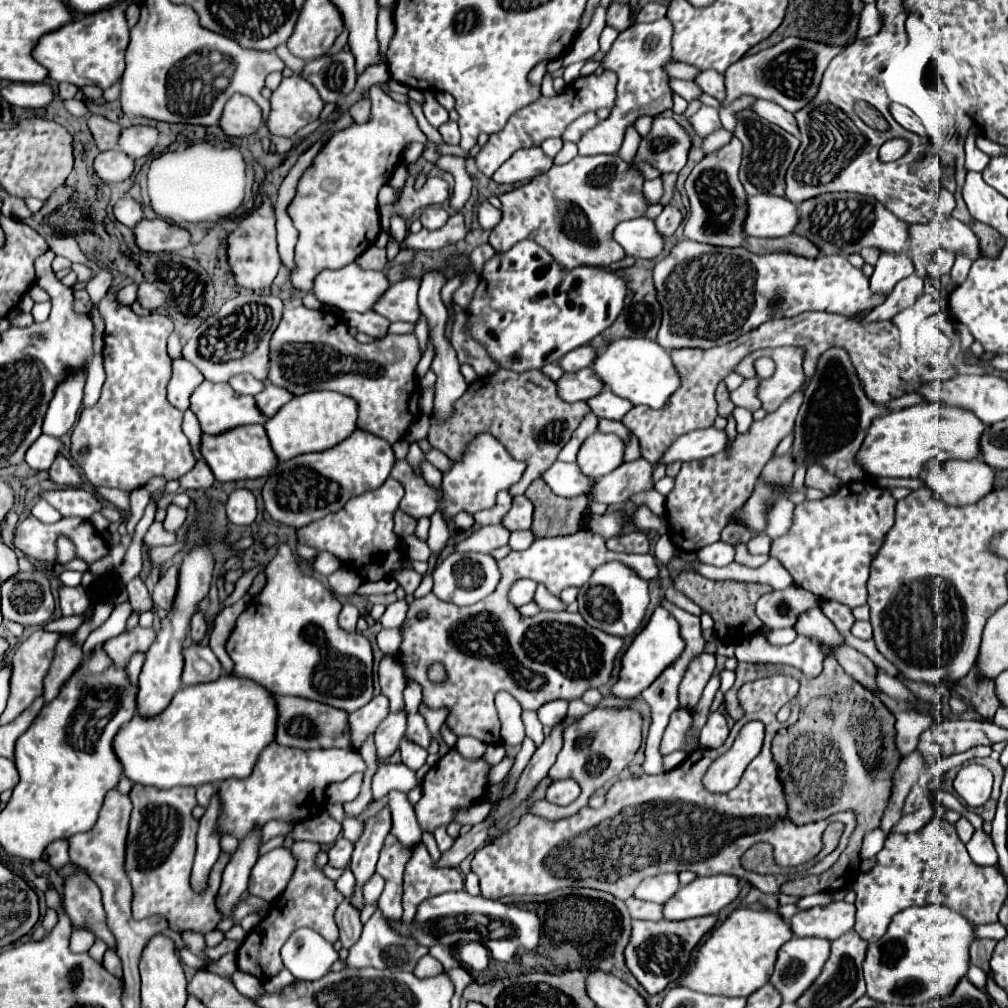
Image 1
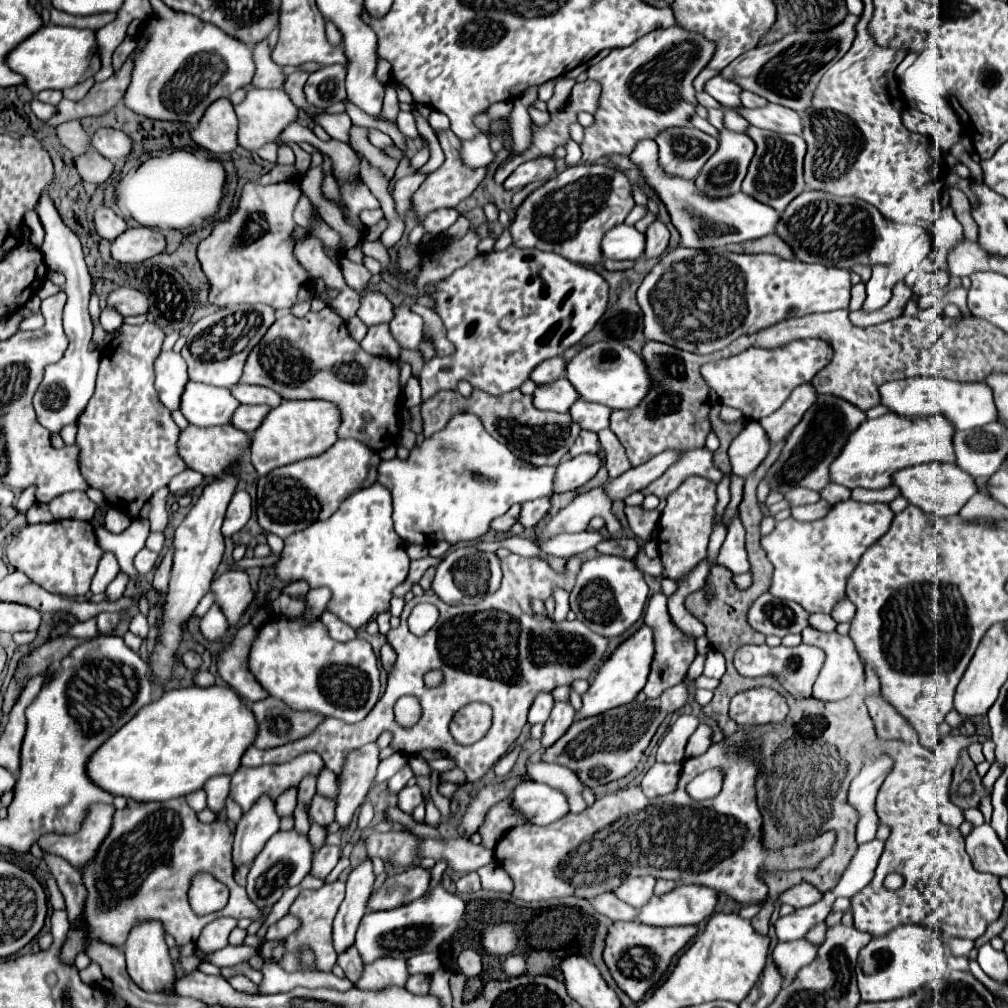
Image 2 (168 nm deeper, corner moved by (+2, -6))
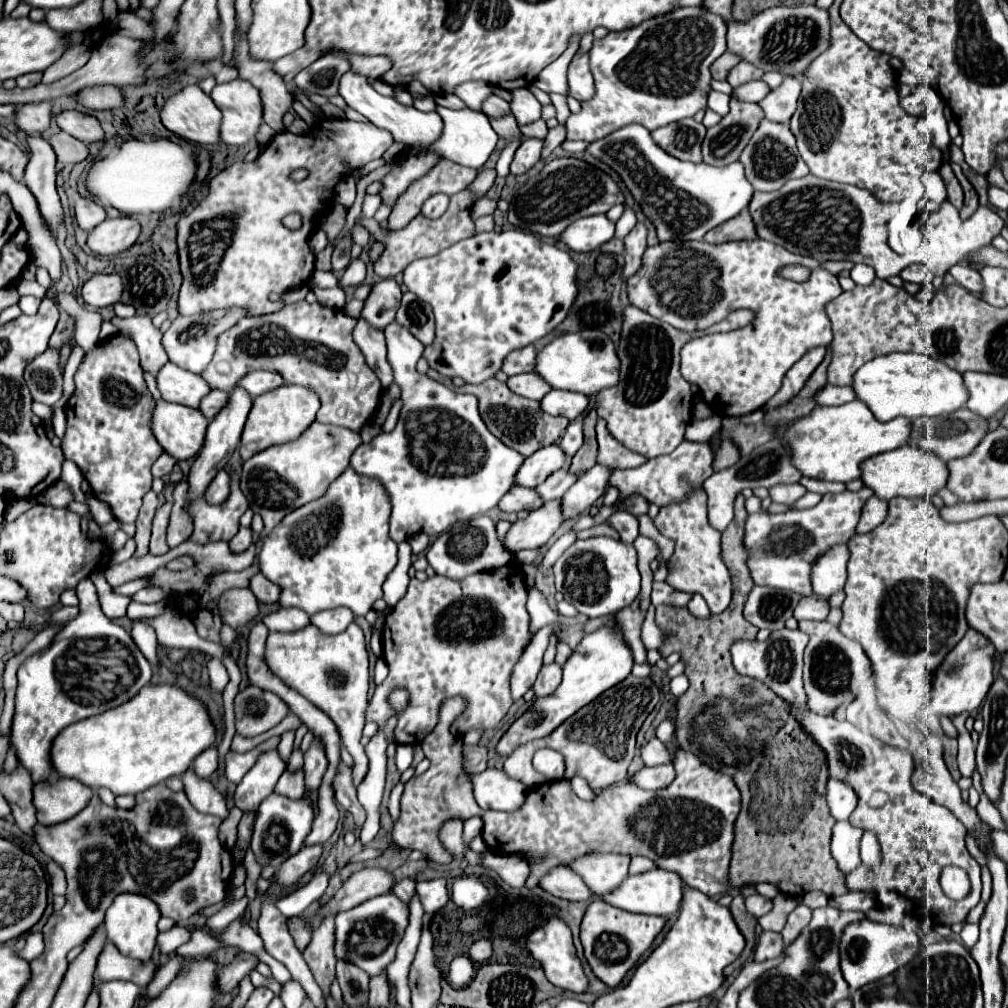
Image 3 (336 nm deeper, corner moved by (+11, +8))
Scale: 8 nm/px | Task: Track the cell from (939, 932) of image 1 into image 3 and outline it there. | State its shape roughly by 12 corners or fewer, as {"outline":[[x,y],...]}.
{"outline":[[861,920],[843,932],[841,970],[859,990],[921,952],[915,932]]}

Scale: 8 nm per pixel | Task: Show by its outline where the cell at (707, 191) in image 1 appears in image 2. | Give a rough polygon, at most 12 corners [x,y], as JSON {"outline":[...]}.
{"outline":[[722,130],[696,186],[712,198],[740,190],[756,150]]}

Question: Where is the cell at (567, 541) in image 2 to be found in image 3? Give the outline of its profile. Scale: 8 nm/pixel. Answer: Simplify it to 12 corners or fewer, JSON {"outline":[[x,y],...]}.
{"outline":[[615,512],[607,524],[621,542],[633,544],[639,536],[637,518]]}

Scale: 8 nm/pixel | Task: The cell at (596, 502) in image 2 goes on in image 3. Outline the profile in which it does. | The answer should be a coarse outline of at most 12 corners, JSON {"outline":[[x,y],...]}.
{"outline":[[561,498],[511,524],[505,548],[539,548],[563,524]]}

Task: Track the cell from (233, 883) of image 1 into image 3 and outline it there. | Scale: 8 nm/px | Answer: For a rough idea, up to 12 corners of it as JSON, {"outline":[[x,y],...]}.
{"outline":[[263,754],[233,794],[241,812],[257,814],[287,766]]}

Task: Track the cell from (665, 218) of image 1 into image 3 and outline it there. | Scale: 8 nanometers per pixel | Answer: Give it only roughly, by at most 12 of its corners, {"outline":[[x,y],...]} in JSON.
{"outline":[[645,224],[625,236],[625,268],[629,278],[641,268],[647,248]]}

